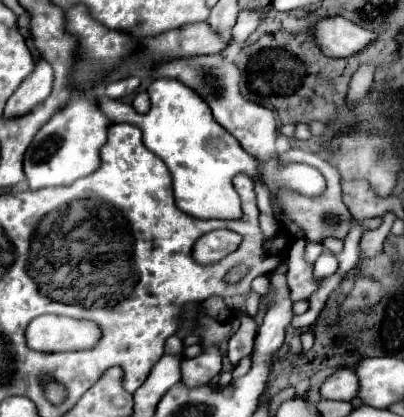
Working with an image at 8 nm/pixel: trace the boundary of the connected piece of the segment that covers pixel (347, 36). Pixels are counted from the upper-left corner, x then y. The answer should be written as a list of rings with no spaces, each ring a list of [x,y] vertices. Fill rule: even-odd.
[[[324,18],[312,26],[312,34],[316,36],[316,44],[326,56],[348,58],[362,52],[368,44],[372,44],[378,34],[360,28],[358,24],[346,18]]]

